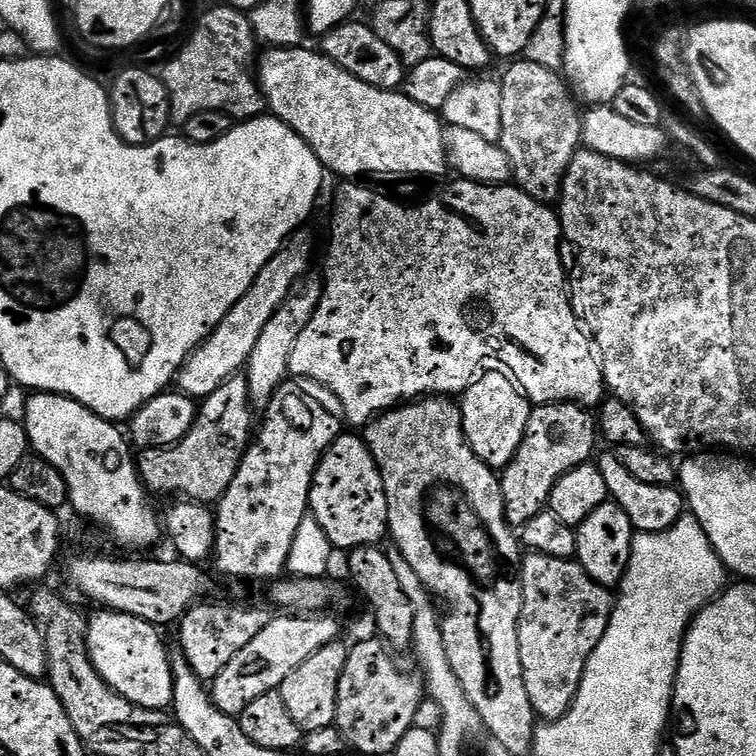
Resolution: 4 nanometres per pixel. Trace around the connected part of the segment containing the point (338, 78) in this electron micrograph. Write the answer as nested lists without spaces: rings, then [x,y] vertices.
[[[269,47],[268,53],[264,57],[261,55],[258,60],[258,83],[264,95],[267,111],[286,126],[290,126],[290,130],[298,133],[310,146],[310,150],[314,150],[314,154],[329,173],[337,172],[338,175],[344,176],[340,178],[364,178],[360,176],[372,176],[375,172],[380,176],[386,175],[387,172],[392,176],[440,176],[444,171],[449,171],[448,148],[444,144],[446,125],[437,113],[430,111],[426,106],[418,106],[418,102],[405,96],[403,91],[378,90],[378,86],[370,86],[366,82],[362,82],[362,78],[354,78],[354,74],[342,70],[342,66],[335,64],[329,56],[324,55],[323,51],[311,52],[306,47]]]

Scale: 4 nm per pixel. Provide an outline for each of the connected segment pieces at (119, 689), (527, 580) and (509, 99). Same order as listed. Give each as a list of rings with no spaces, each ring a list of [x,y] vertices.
[[[111,610],[97,611],[97,616],[94,615],[88,621],[88,653],[92,659],[92,664],[98,670],[98,674],[104,681],[109,684],[113,690],[122,698],[129,700],[131,704],[137,704],[140,708],[155,708],[157,710],[168,710],[172,707],[172,699],[174,698],[174,678],[172,677],[172,656],[168,648],[164,645],[164,640],[160,637],[161,629],[155,624],[146,622],[142,618],[134,618],[125,612],[114,612]]]
[[[537,552],[523,557],[519,578],[524,583],[524,593],[522,594],[522,614],[518,622],[518,646],[520,647],[520,657],[522,658],[522,674],[526,682],[526,694],[530,697],[530,706],[534,706],[536,715],[541,721],[560,720],[570,710],[570,706],[578,694],[578,686],[582,682],[582,674],[586,670],[586,662],[590,658],[590,654],[596,649],[598,642],[602,642],[602,634],[606,634],[606,630],[610,626],[610,618],[614,607],[614,592],[611,587],[594,582],[590,578],[590,574],[586,574],[586,570],[579,560],[575,558],[570,560],[566,558],[550,558],[546,554],[538,554]]]
[[[527,58],[517,59],[509,64],[512,65],[500,78],[502,84],[502,134],[498,143],[511,160],[515,185],[540,203],[552,204],[559,199],[565,172],[583,141],[582,112],[581,109],[578,110],[577,101],[560,72],[554,72],[546,66],[530,62]]]

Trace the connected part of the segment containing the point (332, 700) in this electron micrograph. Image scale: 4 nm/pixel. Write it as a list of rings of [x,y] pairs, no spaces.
[[[344,642],[322,646],[298,670],[294,670],[282,682],[278,689],[282,702],[286,702],[286,710],[290,710],[290,718],[298,722],[301,733],[314,730],[326,730],[336,723],[336,707],[338,706],[338,682],[342,678],[342,670],[346,670],[346,658],[349,645]]]

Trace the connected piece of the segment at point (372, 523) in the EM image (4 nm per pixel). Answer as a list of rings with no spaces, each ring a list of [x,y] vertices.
[[[341,434],[328,447],[312,479],[308,510],[336,550],[351,550],[367,544],[379,545],[380,539],[389,535],[388,503],[382,474],[363,435]]]

